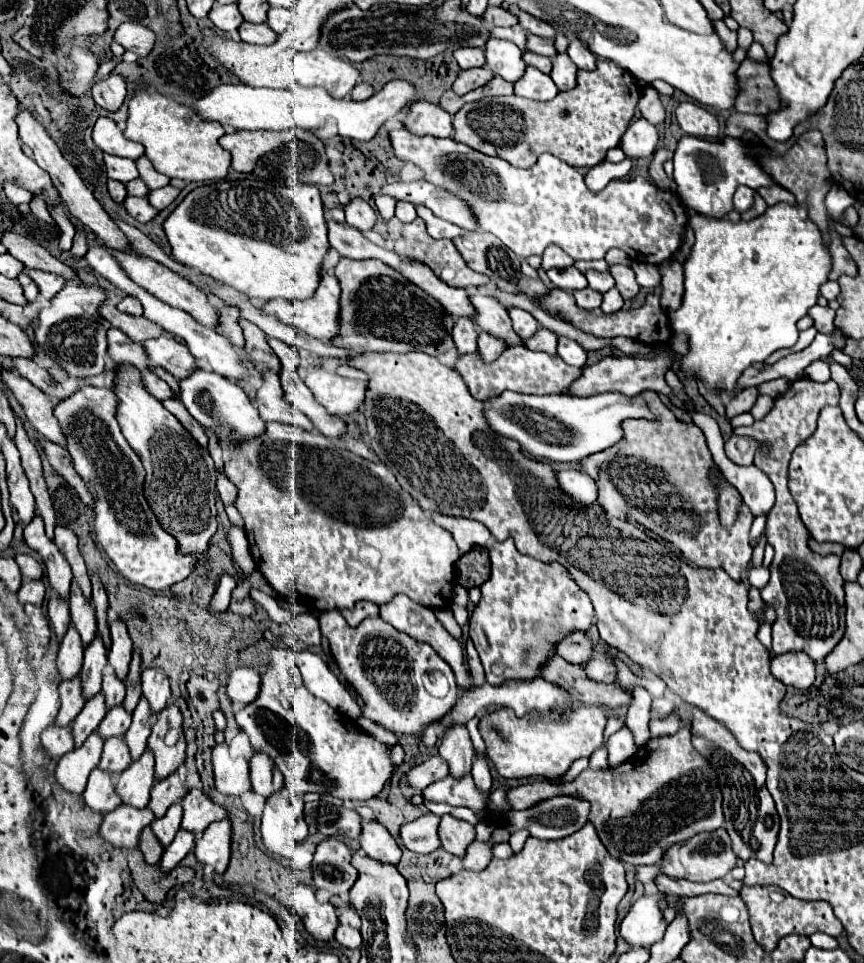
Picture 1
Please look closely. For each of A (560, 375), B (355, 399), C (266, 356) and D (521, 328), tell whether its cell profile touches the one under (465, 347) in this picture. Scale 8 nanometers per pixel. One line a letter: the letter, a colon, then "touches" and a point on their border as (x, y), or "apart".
A: touches (467, 352)
B: apart
C: apart
D: apart

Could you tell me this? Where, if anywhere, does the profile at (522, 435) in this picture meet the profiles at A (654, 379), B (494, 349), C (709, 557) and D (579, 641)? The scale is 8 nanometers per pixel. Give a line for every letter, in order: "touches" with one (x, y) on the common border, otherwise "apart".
A: touches (606, 392)
B: apart
C: touches (622, 427)
D: apart

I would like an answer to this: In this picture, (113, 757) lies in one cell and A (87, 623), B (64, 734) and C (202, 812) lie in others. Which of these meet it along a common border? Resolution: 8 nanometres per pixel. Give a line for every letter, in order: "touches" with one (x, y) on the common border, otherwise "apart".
A: apart
B: apart
C: apart

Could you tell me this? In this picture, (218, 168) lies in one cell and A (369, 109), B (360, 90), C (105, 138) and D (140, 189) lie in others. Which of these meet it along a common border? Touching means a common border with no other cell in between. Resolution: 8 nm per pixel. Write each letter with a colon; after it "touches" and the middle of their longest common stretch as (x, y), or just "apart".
A: touches (204, 118)
B: apart
C: touches (135, 140)
D: apart

